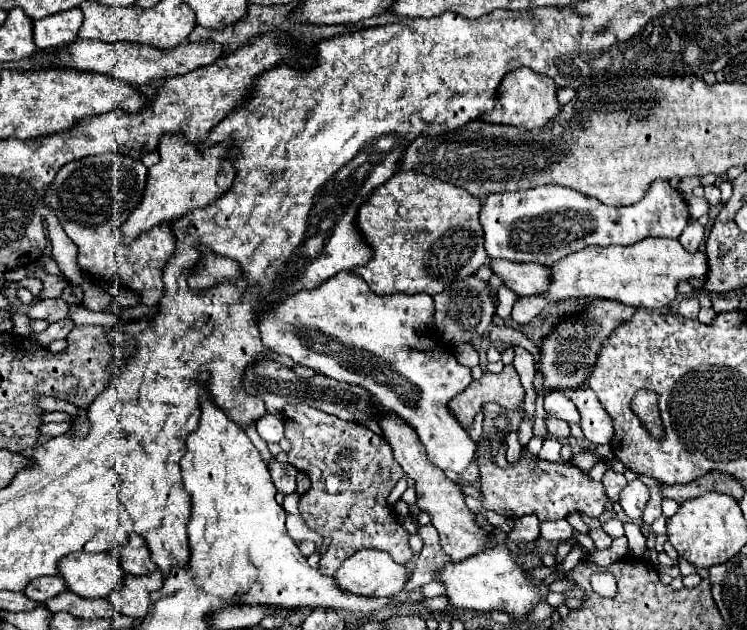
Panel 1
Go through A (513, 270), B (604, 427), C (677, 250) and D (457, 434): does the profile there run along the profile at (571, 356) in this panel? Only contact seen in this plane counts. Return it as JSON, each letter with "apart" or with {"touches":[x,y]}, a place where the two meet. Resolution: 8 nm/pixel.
{"A":"apart","B":{"touches":[575,387]},"C":{"touches":[619,301]},"D":"apart"}

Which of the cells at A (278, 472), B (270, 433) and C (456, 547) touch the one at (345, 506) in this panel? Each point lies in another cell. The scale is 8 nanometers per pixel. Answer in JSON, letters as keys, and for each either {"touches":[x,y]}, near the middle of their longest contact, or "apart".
{"A":{"touches":[292,465]},"B":{"touches":[283,424]},"C":{"touches":[393,454]}}

